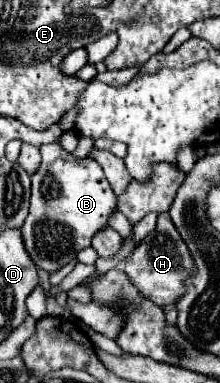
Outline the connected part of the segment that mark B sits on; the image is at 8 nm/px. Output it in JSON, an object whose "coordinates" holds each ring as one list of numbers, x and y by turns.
{"coordinates":[[60,139,42,145,42,163,32,175,30,213,22,225,22,237,38,269,58,271,76,259,76,253,90,245,92,237,106,229,118,207,118,195,110,189,102,167,86,157,78,159,62,149]]}

